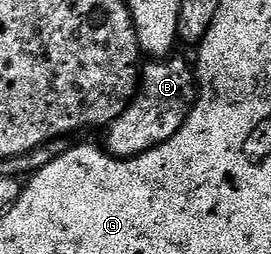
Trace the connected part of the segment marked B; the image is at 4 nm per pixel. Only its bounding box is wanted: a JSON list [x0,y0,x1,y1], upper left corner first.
[105,59,197,159]

